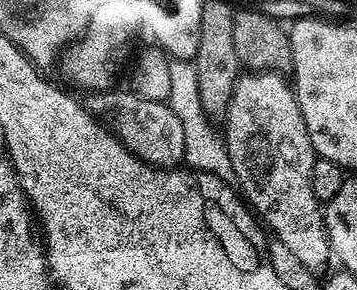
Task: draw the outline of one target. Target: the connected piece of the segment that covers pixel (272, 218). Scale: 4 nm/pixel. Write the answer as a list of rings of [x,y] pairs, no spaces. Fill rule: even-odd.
[[[247,73],[240,78],[225,116],[225,142],[234,171],[239,175],[238,184],[243,185],[244,196],[252,210],[266,226],[268,223],[270,232],[288,246],[305,268],[317,273],[331,261],[322,206],[312,189],[312,169],[317,156],[292,84],[288,80],[286,83],[282,77],[279,73]]]

